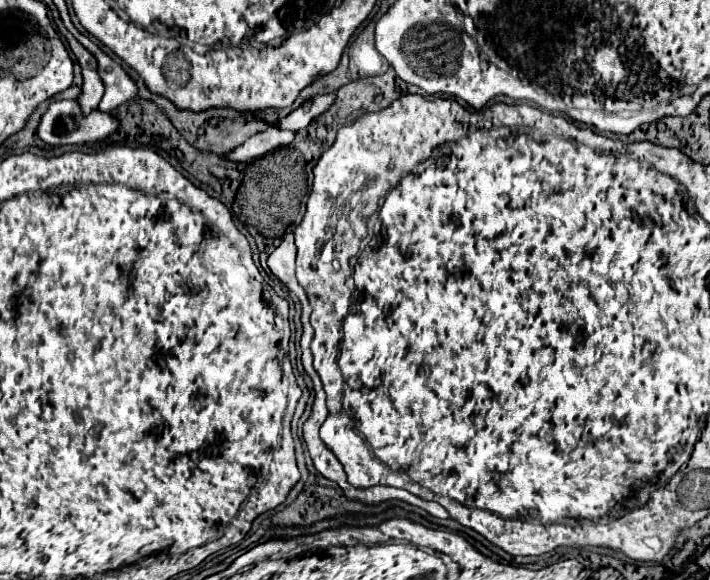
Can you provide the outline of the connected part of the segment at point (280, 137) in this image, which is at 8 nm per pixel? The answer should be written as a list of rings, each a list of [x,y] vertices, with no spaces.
[[[269,126],[265,132],[251,136],[245,144],[241,144],[239,148],[225,154],[225,158],[231,162],[237,162],[237,164],[239,162],[251,162],[251,160],[255,160],[255,158],[259,158],[259,156],[263,156],[263,154],[267,154],[279,146],[291,144],[293,138],[295,138],[295,132],[287,132],[287,130],[279,132],[279,128]]]

